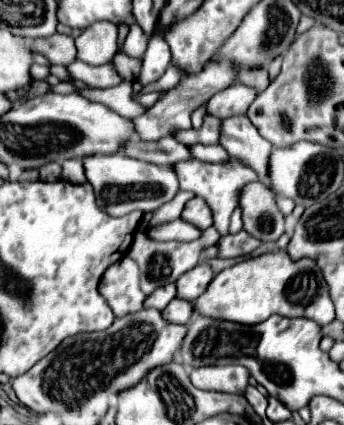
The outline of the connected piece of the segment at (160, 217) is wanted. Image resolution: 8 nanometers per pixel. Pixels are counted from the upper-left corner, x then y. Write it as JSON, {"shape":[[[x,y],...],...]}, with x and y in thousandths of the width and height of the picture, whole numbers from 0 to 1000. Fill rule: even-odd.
{"shape":[[[517,452],[500,475],[477,480],[471,489],[459,489],[459,494],[448,499],[448,513],[442,513],[442,522],[436,522],[436,536],[442,536],[442,532],[465,532],[465,527],[494,522],[494,518],[506,518],[512,508],[523,508],[535,480],[541,480],[552,466],[564,466],[564,461],[570,461],[570,456],[558,456],[558,452]]]}

